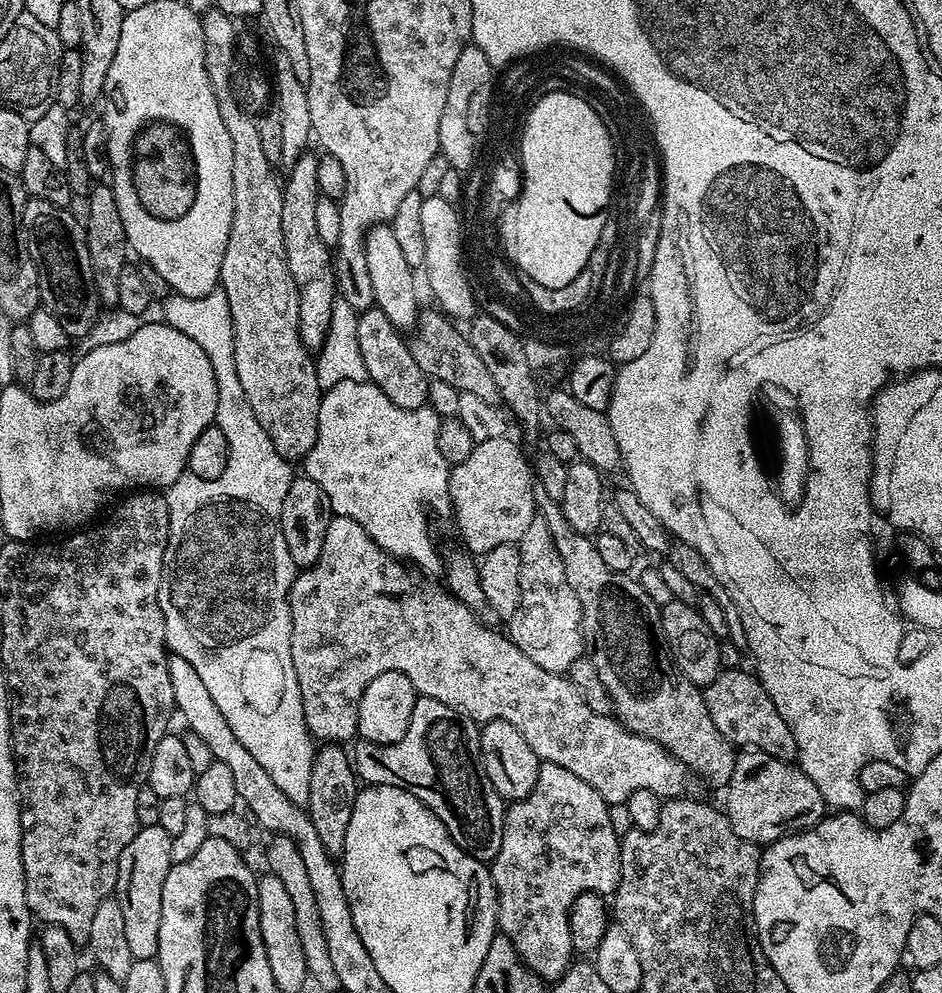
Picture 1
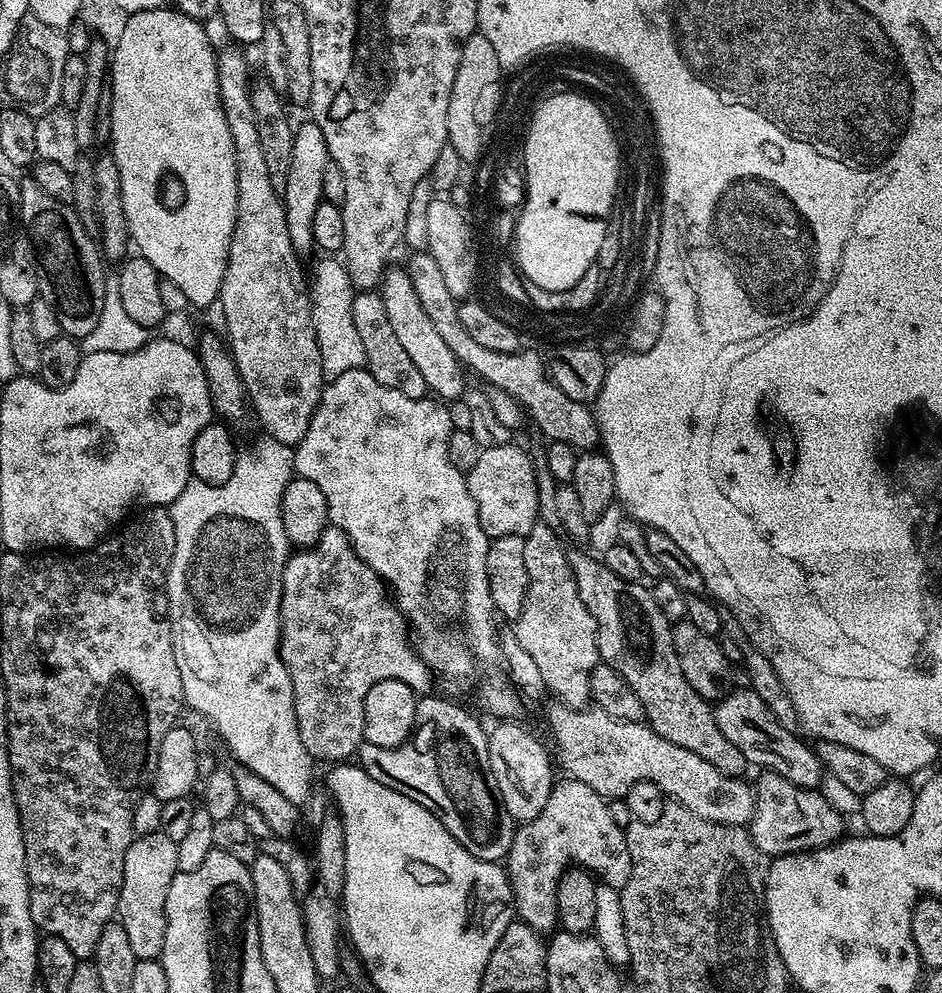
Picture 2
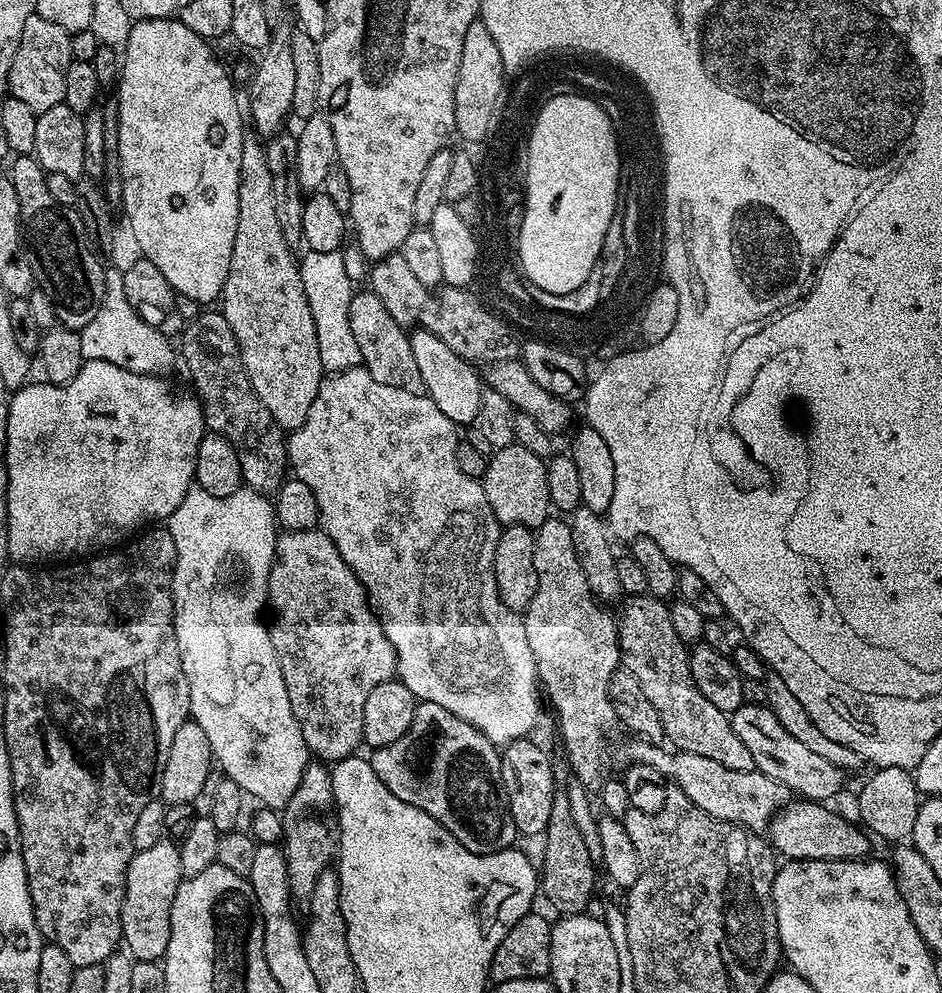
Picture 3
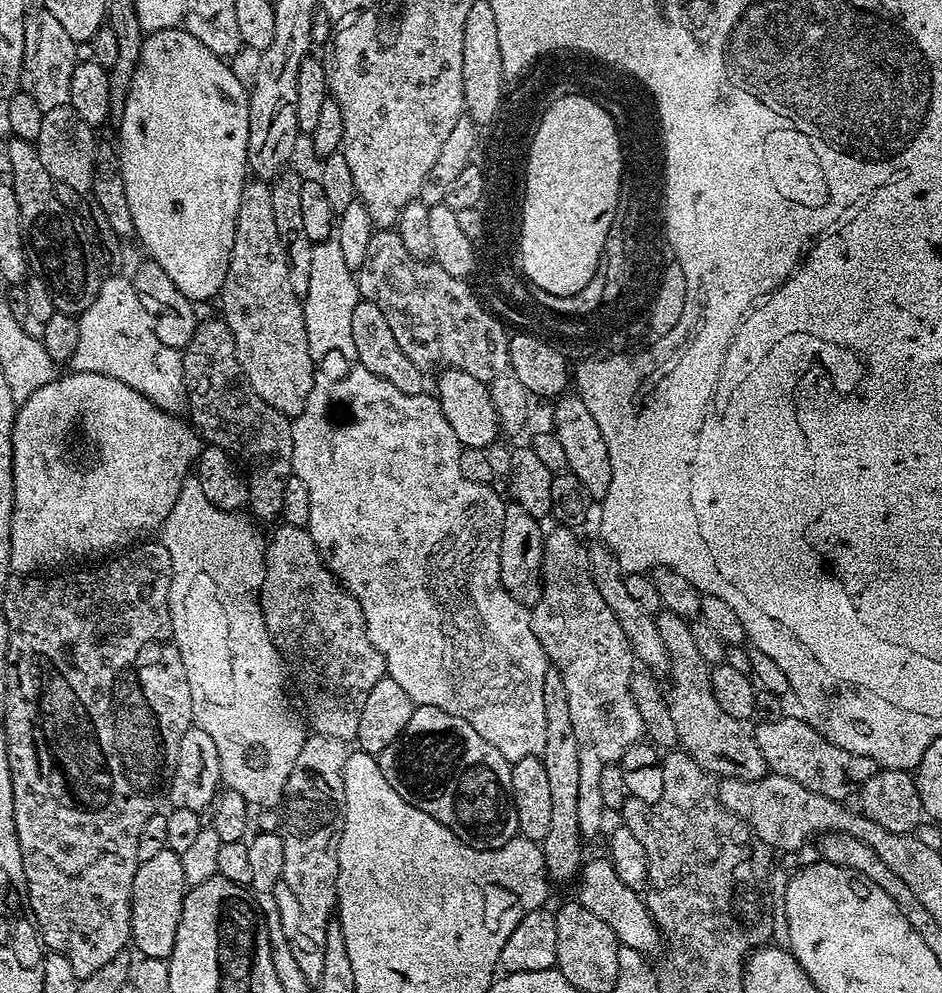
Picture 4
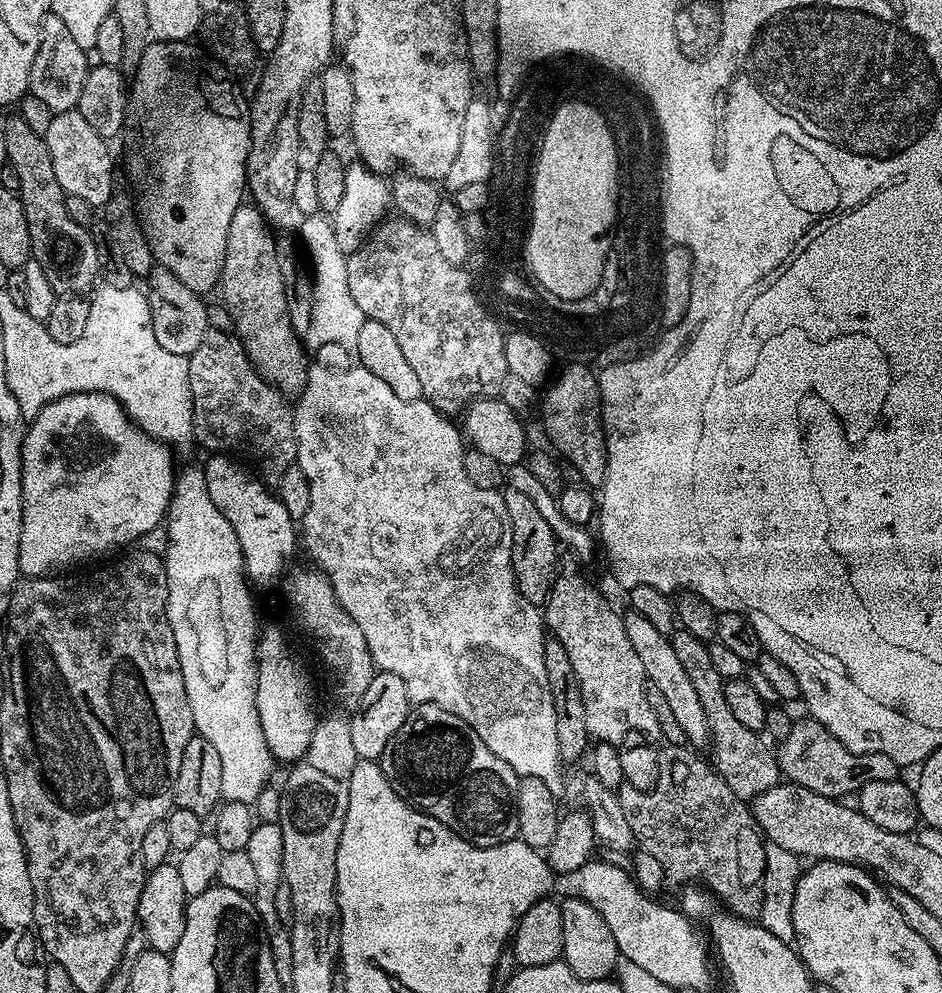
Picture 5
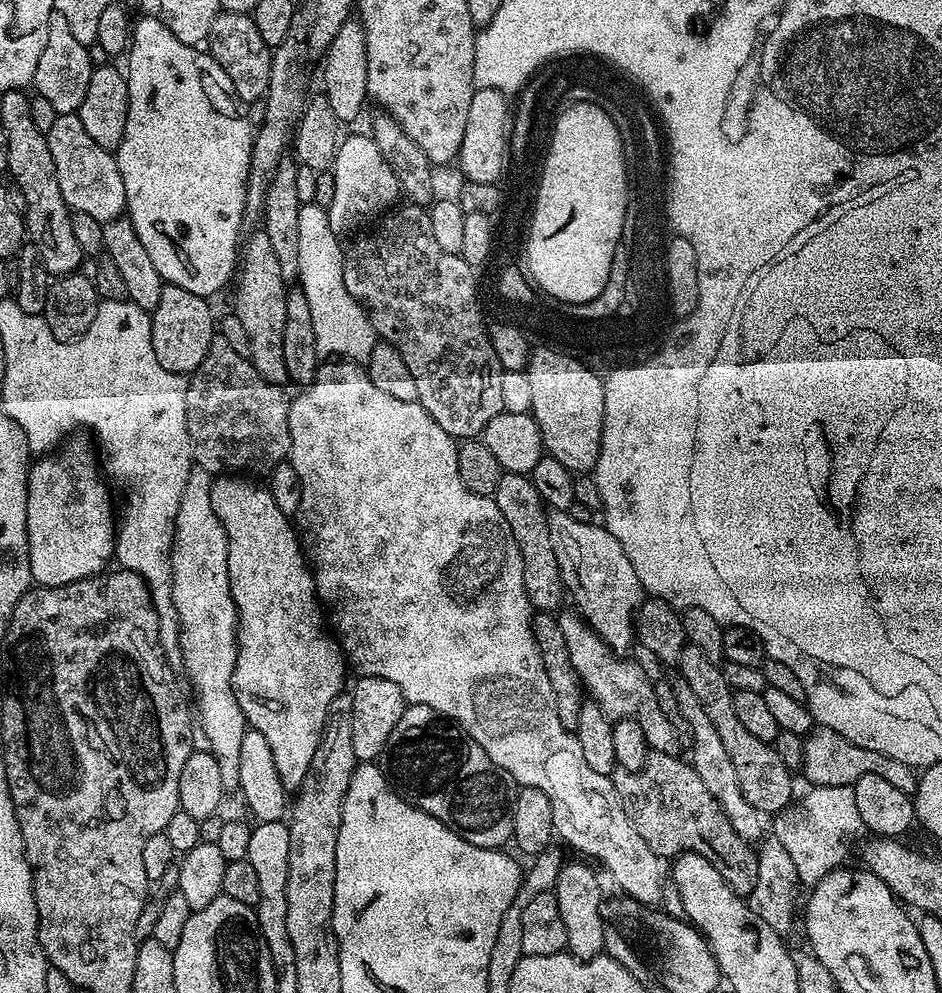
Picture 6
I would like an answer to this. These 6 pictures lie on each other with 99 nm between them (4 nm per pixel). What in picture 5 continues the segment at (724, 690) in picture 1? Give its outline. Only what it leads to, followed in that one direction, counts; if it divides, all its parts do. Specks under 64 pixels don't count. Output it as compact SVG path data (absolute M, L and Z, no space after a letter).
M811 718L803 719L797 719L793 723L790 734L779 741L775 749L781 773L791 783L806 790L814 790L814 794L843 798L859 793L860 788L866 786L866 782L890 782L901 775L901 765L896 764L890 754L846 750L846 746L842 746L842 742L838 742L838 738L834 738L834 734L826 730L826 726Z

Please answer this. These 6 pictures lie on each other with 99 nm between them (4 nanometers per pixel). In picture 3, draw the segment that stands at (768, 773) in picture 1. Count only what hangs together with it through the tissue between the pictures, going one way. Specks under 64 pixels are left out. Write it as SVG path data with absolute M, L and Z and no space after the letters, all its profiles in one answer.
M796 798L785 804L773 816L771 824L766 829L766 836L771 847L781 857L784 855L784 858L788 860L865 859L871 853L868 851L871 850L873 844L869 833L855 823L852 825L846 817L839 816L828 808L831 807L827 803L803 798Z

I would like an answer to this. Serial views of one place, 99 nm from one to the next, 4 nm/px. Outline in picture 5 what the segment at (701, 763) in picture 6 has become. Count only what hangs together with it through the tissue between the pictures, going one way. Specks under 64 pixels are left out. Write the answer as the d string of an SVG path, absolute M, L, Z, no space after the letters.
M631 610L625 611L622 616L626 638L630 638L630 646L634 646L634 654L638 654L642 662L642 670L648 684L658 686L659 692L666 698L666 703L674 714L678 726L682 726L682 734L685 741L693 749L704 750L709 747L712 731L706 718L706 712L702 710L702 701L698 699L698 693L694 691L694 682L690 682L690 674L686 674L686 666L682 666L682 658L674 654L669 633L657 630L642 614Z

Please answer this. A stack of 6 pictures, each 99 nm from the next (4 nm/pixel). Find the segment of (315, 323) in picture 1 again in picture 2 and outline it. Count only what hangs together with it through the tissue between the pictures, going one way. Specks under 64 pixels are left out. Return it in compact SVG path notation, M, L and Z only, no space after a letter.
M311 122L297 123L293 134L293 149L290 157L290 172L282 191L286 230L290 230L290 242L297 254L313 251L314 248L314 210L318 210L322 194L322 174L328 165L328 147L322 130Z

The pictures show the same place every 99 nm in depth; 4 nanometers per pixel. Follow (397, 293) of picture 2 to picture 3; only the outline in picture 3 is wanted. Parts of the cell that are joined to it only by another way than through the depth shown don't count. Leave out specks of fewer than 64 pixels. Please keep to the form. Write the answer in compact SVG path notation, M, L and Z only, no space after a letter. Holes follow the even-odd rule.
M416 328L408 337L410 350L414 350L414 359L418 365L418 371L422 373L422 382L424 390L428 397L454 422L457 426L475 425L478 406L480 405L480 390L482 387L482 376L475 372L469 361L464 360L438 334L428 332L425 328ZM473 368L473 369L472 369Z

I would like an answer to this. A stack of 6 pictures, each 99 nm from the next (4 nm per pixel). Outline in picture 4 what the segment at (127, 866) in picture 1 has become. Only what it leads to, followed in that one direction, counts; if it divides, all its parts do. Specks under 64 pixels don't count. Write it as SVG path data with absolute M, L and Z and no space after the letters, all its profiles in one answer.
M166 847L154 858L146 858L140 862L134 874L130 914L132 927L130 944L140 956L163 960L171 956L174 950L174 938L178 934L178 922L182 916L185 895L186 885L182 874L180 853Z

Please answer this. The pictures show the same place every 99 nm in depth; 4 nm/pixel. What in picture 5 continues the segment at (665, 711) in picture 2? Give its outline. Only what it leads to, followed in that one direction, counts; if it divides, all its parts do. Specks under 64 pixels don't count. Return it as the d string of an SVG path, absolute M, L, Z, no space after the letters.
M677 630L670 636L672 645L674 646L674 654L678 654L678 658L682 658L682 666L686 666L686 674L690 674L690 682L694 682L694 691L698 693L698 699L702 701L702 710L706 712L706 718L710 724L712 738L710 741L710 763L716 772L724 779L726 786L730 786L730 790L734 790L734 794L738 794L738 798L745 802L755 800L758 794L762 794L766 790L770 790L775 784L781 783L782 773L780 763L776 760L776 753L770 747L764 745L765 737L761 733L754 730L746 730L746 726L742 726L742 722L738 722L738 718L734 718L730 706L726 706L726 690L724 689L726 681L718 674L718 670L714 670L714 661L710 659L708 653L708 644L705 641L694 638L694 634Z

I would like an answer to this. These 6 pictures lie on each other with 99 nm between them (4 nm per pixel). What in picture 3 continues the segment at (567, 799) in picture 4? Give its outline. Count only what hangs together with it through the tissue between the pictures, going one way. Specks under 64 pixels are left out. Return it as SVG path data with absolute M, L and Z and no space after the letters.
M557 791L554 798L554 806L550 810L550 822L546 826L542 837L544 843L544 868L538 872L538 888L548 899L550 907L560 916L576 916L579 912L588 912L588 903L592 900L592 895L596 892L596 872L597 865L592 863L590 853L586 851L586 842L582 842L582 834L578 831L578 826L574 826L574 817L570 814L570 802L568 801L567 791Z

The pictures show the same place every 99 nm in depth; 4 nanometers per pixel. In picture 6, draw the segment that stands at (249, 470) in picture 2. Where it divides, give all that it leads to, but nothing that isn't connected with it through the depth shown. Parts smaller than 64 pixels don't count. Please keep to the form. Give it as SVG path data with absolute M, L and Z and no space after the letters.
M193 467L190 478L186 482L186 490L182 494L182 502L178 506L176 533L172 543L172 601L176 617L180 623L180 655L183 667L188 667L188 676L196 687L194 704L198 709L198 726L204 730L210 740L209 747L219 758L222 766L222 786L225 793L232 794L239 789L239 750L246 731L244 715L238 706L236 689L232 687L232 675L236 670L236 603L230 590L228 577L228 539L222 522L218 522L218 514L214 514L214 506L210 506L210 490L213 473L205 468Z

